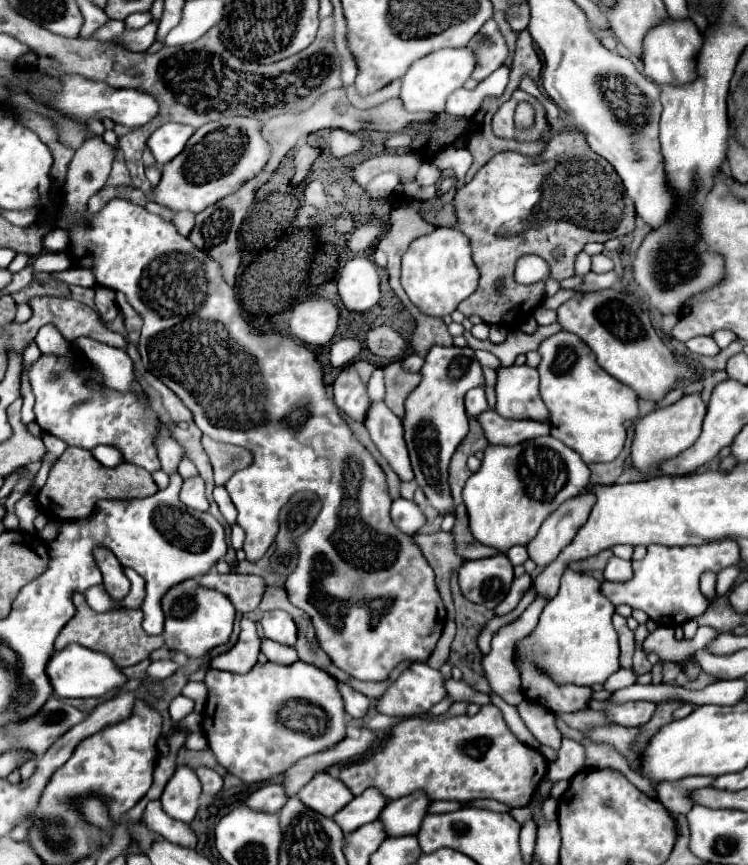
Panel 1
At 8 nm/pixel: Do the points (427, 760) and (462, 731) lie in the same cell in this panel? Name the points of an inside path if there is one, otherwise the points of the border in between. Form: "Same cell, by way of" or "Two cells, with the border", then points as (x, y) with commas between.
Same cell, by way of (445, 753)

